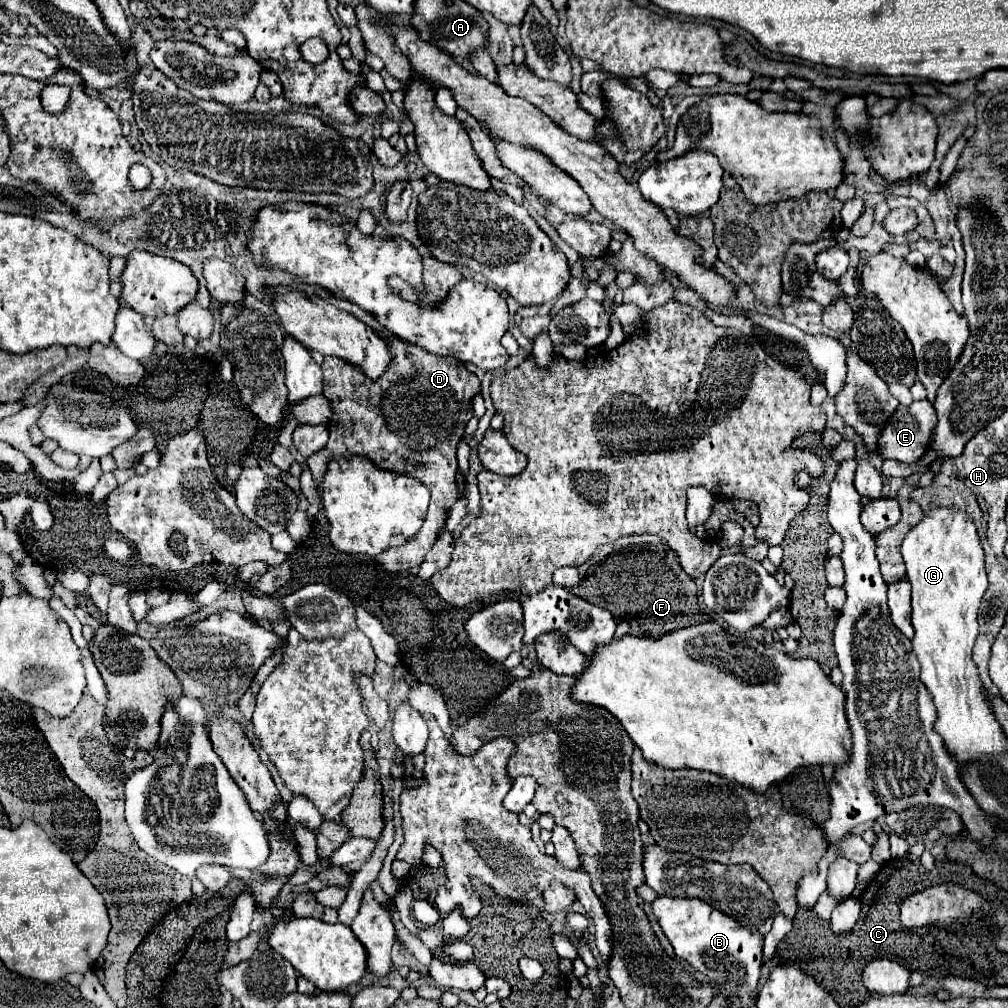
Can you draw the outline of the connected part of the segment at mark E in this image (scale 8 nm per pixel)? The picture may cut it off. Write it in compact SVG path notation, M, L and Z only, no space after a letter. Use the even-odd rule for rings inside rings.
M924 399L924 401L914 401L910 407L900 405L898 411L894 411L892 419L888 419L882 435L880 435L880 455L882 459L896 459L904 463L918 463L926 451L930 449L932 443L932 433L936 427L936 411L934 407Z

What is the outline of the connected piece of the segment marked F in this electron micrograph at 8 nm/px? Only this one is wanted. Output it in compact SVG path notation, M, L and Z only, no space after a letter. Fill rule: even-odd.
M630 535L616 543L606 543L578 571L582 581L570 591L610 611L616 623L626 621L630 635L658 639L676 629L710 621L698 603L694 579L684 573L676 553L654 535Z

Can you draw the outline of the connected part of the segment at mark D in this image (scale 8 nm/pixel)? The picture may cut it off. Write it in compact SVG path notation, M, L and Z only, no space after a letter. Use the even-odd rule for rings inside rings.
M398 339L388 341L388 345L390 345L394 361L392 361L392 367L378 381L370 381L366 375L360 375L360 371L356 371L354 367L348 367L348 363L340 363L340 359L324 359L324 363L322 363L324 395L332 403L334 417L328 423L330 439L328 439L326 447L308 457L308 467L314 475L314 481L320 483L328 459L364 455L364 457L370 457L376 463L376 467L380 467L380 469L412 473L414 477L418 475L418 479L426 483L432 499L430 499L426 521L420 527L420 531L412 539L402 543L400 547L386 549L374 557L376 563L380 563L386 571L410 571L412 567L420 567L426 553L432 549L434 541L438 539L438 533L446 525L450 507L458 501L456 447L464 435L466 423L474 415L472 397L476 393L480 393L480 379L474 373L470 373L464 367L464 363L460 363L456 359L432 355L420 347L412 347Z

